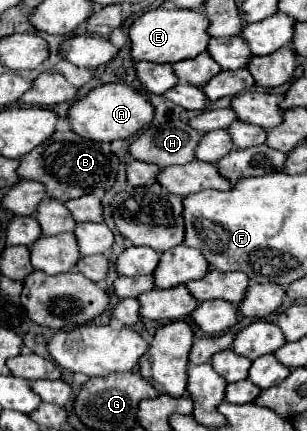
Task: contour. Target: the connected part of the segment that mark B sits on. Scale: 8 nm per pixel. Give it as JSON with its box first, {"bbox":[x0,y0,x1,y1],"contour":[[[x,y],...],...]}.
{"bbox":[17,131,119,203],"contour":[[[57,131],[55,135],[51,135],[51,139],[47,139],[21,159],[17,173],[21,179],[41,181],[47,187],[47,195],[65,203],[83,195],[103,197],[117,179],[119,163],[119,157],[111,151],[111,143],[87,141],[75,131]]]}

